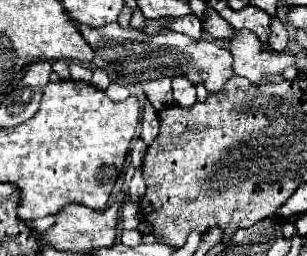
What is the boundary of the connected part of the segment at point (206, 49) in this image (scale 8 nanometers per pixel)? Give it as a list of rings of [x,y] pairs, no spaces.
[[[117,22],[101,30],[83,24],[77,24],[77,28],[95,52],[93,66],[103,70],[111,82],[137,84],[157,112],[169,106],[171,82],[179,74],[183,74],[183,78],[193,84],[205,84],[209,92],[223,90],[223,84],[227,84],[229,78],[235,74],[231,66],[231,54],[227,54],[227,50],[223,50],[217,42],[205,38],[193,42],[189,36],[179,32],[145,36],[139,30],[121,28]]]

